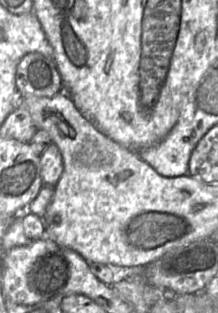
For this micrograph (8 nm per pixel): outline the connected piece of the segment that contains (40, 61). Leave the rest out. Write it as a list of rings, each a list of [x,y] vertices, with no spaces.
[[[41,53],[24,55],[16,69],[18,98],[52,97],[63,92],[63,82],[53,58]]]

